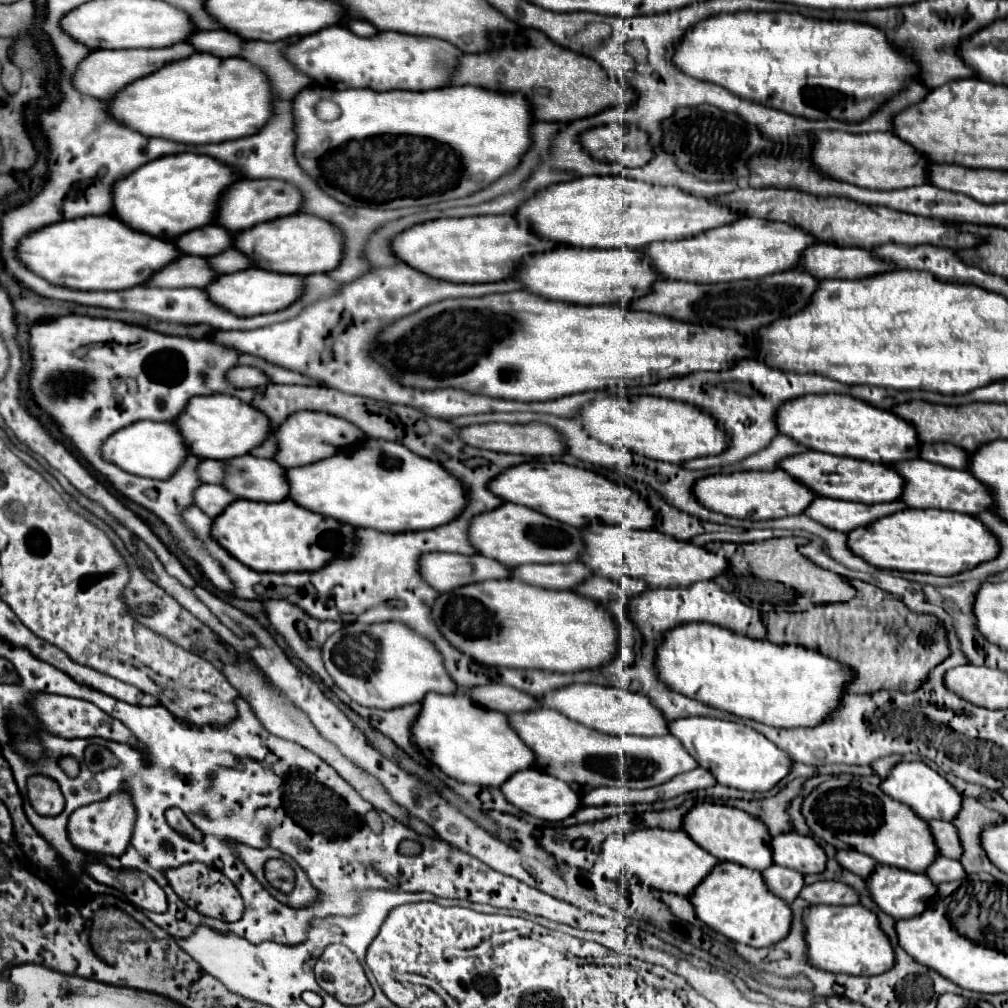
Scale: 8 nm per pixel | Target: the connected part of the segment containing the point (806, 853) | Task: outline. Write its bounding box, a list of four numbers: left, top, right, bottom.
[772,832,828,874]

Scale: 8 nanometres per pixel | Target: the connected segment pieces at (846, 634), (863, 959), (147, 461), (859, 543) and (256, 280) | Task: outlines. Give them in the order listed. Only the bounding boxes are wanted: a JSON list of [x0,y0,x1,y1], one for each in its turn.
[[764,580,950,694],[804,906,894,976],[102,420,192,480],[848,508,1000,576],[206,268,306,316]]

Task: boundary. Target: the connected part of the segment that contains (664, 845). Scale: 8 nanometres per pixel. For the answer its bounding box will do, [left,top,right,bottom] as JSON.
[602,828,720,896]

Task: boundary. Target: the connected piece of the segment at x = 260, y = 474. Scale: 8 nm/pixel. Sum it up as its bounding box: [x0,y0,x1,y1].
[224,456,288,502]

